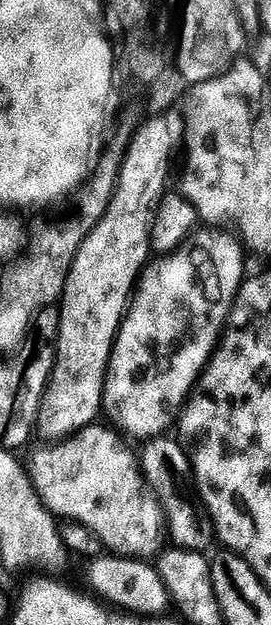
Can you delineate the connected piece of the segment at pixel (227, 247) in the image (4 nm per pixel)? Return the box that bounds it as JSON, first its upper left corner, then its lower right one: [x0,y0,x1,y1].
[102,229,243,438]

